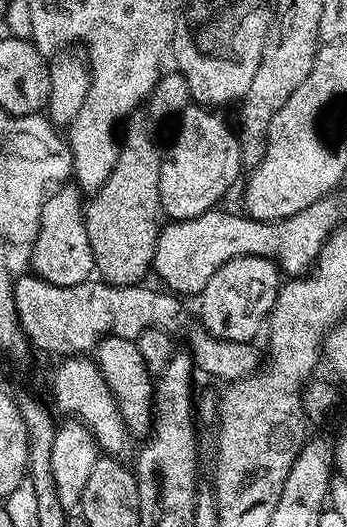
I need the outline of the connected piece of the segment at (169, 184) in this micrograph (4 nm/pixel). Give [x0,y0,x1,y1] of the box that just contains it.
[160,101,244,220]

